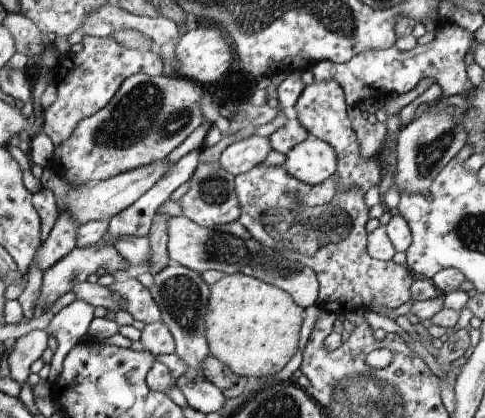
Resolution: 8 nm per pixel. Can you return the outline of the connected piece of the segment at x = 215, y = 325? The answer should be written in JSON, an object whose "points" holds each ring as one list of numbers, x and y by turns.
{"points":[[239,272,225,274,210,285,207,309,204,318,210,353,238,376,269,378,298,351,304,309,273,284]]}

